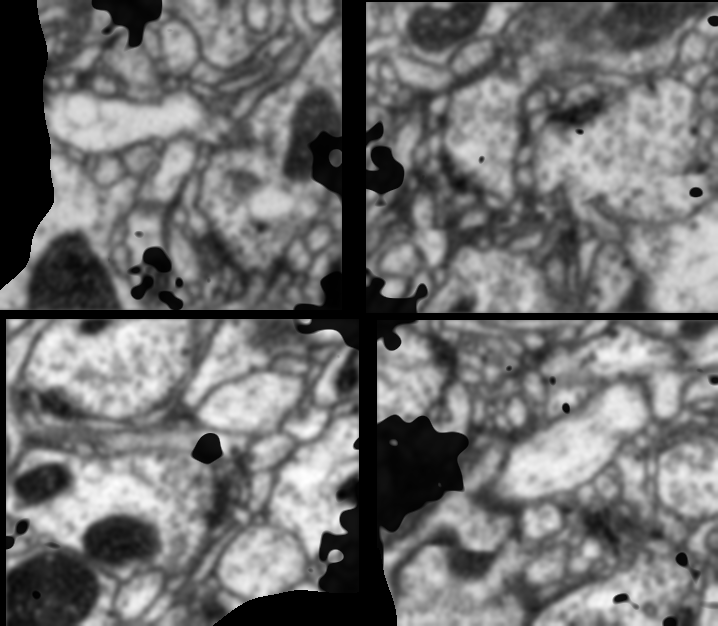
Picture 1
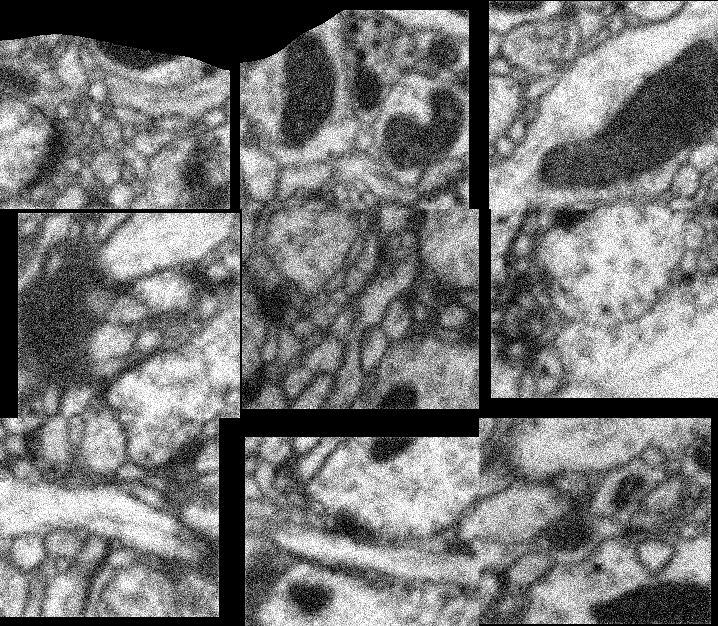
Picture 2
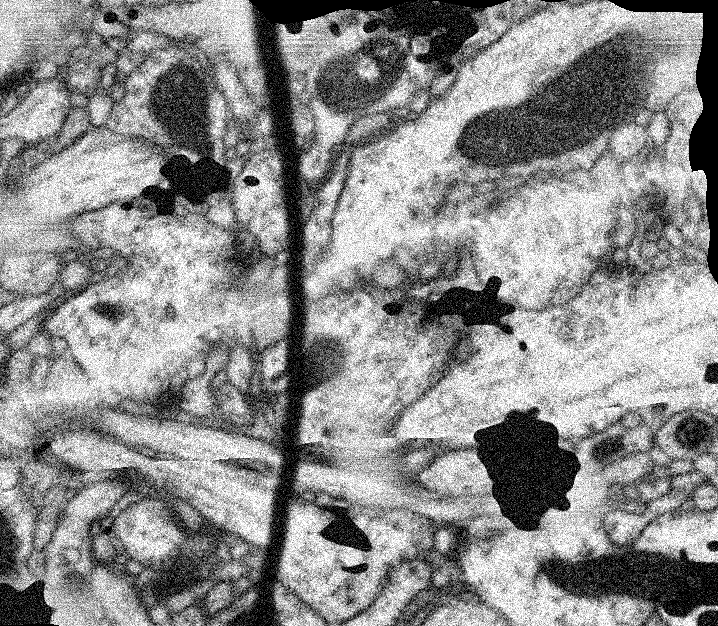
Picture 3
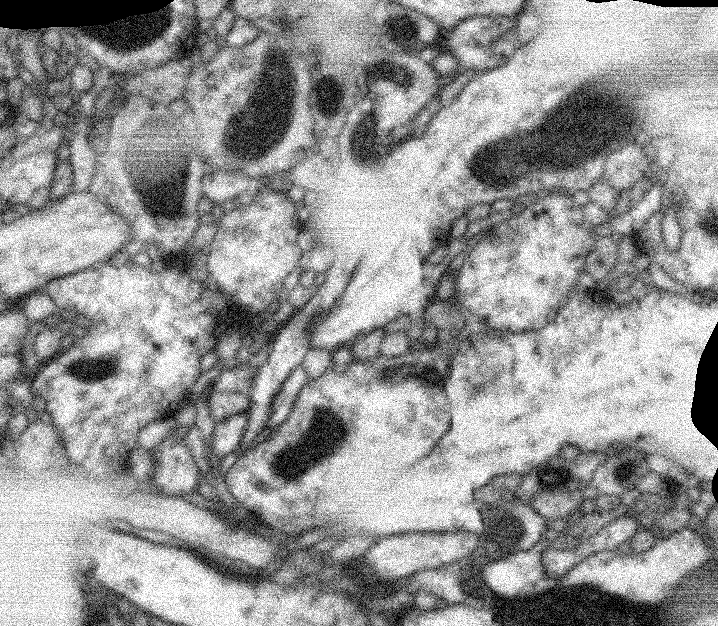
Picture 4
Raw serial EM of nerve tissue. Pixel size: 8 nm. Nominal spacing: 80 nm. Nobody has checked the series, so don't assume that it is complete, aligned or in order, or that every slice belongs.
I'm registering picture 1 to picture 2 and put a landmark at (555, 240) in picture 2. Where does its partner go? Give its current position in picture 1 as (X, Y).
(563, 144)

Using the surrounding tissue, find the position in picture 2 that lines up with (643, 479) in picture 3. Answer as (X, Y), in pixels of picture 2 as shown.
(665, 509)

